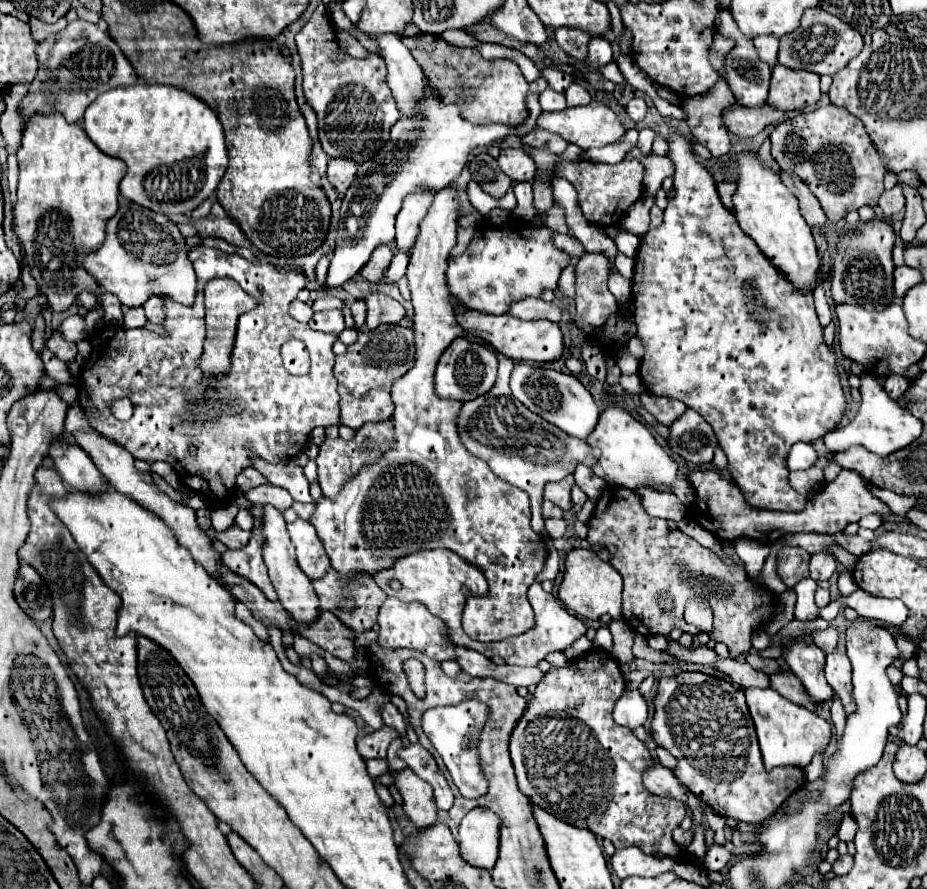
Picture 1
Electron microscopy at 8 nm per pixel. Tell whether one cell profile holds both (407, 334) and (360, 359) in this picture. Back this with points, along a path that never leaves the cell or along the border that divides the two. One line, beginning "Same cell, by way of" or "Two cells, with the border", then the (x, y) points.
Same cell, by way of (381, 345)

